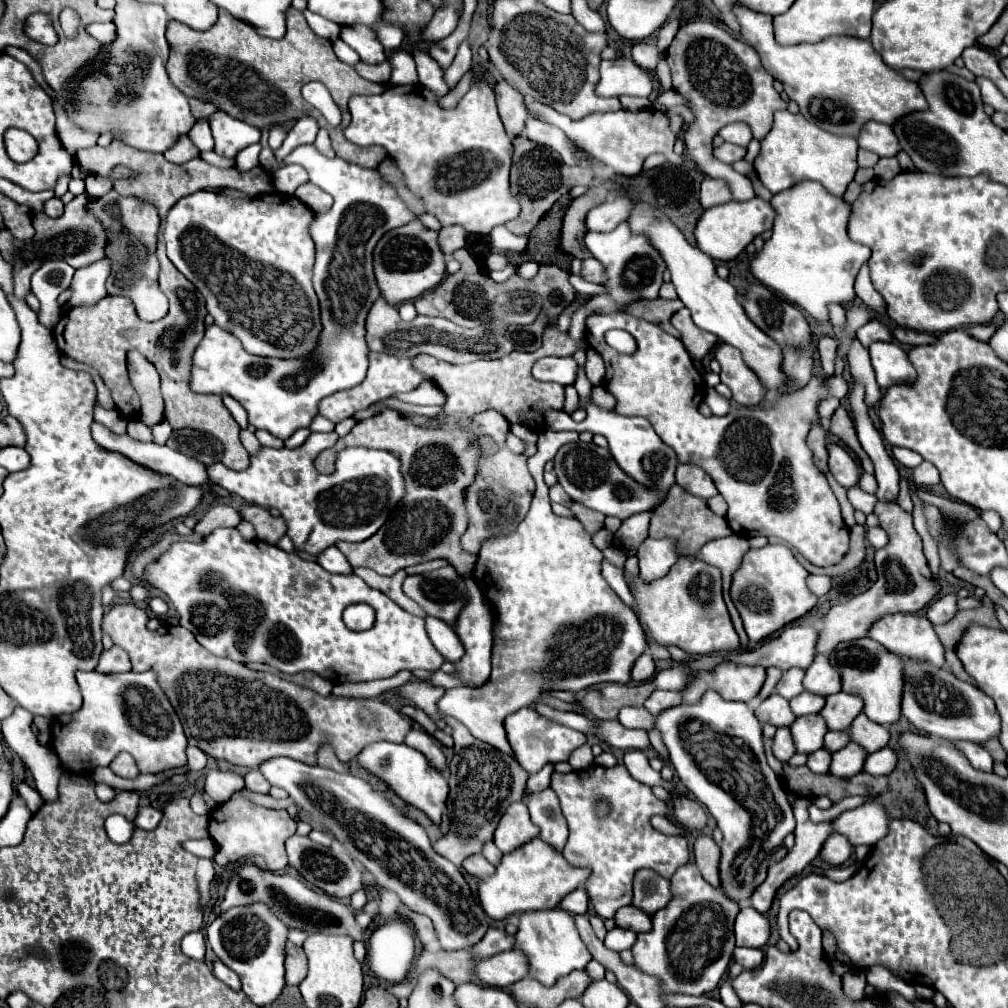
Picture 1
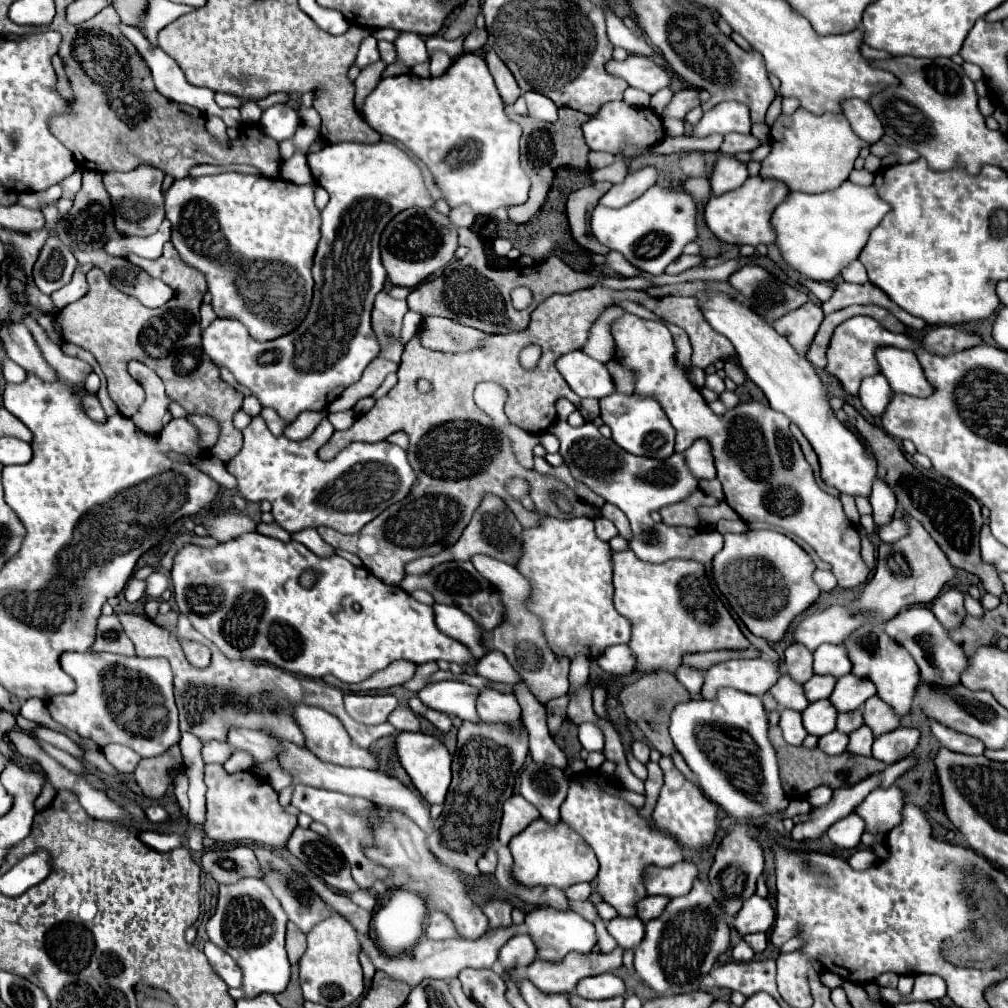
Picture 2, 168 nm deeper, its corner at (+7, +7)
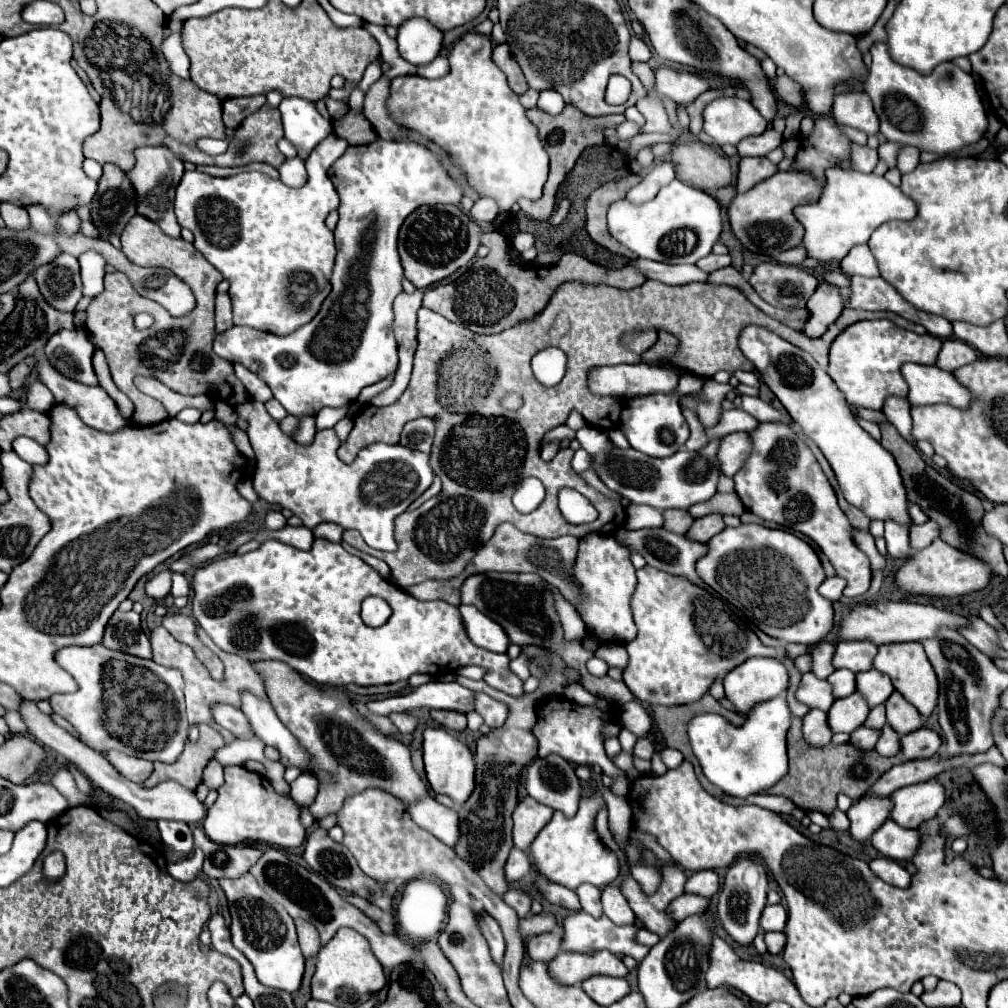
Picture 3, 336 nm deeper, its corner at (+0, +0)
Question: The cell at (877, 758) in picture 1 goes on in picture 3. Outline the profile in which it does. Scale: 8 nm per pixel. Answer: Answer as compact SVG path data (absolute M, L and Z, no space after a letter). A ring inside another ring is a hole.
M922 727L918 731L912 731L912 733L900 737L900 757L904 761L928 759L928 757L936 755L940 745L942 745L942 739L938 737L938 733Z

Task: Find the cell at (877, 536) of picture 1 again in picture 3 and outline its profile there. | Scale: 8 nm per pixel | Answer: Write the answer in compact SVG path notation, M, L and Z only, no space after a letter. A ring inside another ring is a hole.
M932 521L910 527L910 543L912 543L914 551L928 547L932 543L932 539L936 539L936 537L938 537L938 525Z

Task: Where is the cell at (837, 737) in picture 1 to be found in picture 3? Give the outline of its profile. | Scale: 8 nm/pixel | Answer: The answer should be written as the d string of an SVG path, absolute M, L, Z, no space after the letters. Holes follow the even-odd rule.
M884 705L874 707L874 709L868 713L868 719L864 721L866 727L874 727L874 729L880 729L884 723L886 723L886 717L884 717Z

